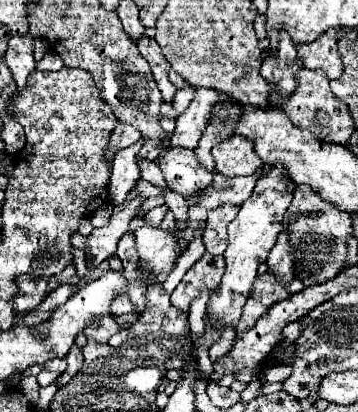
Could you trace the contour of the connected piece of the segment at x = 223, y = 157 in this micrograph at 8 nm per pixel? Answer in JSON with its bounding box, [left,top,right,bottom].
[212,136,264,178]

